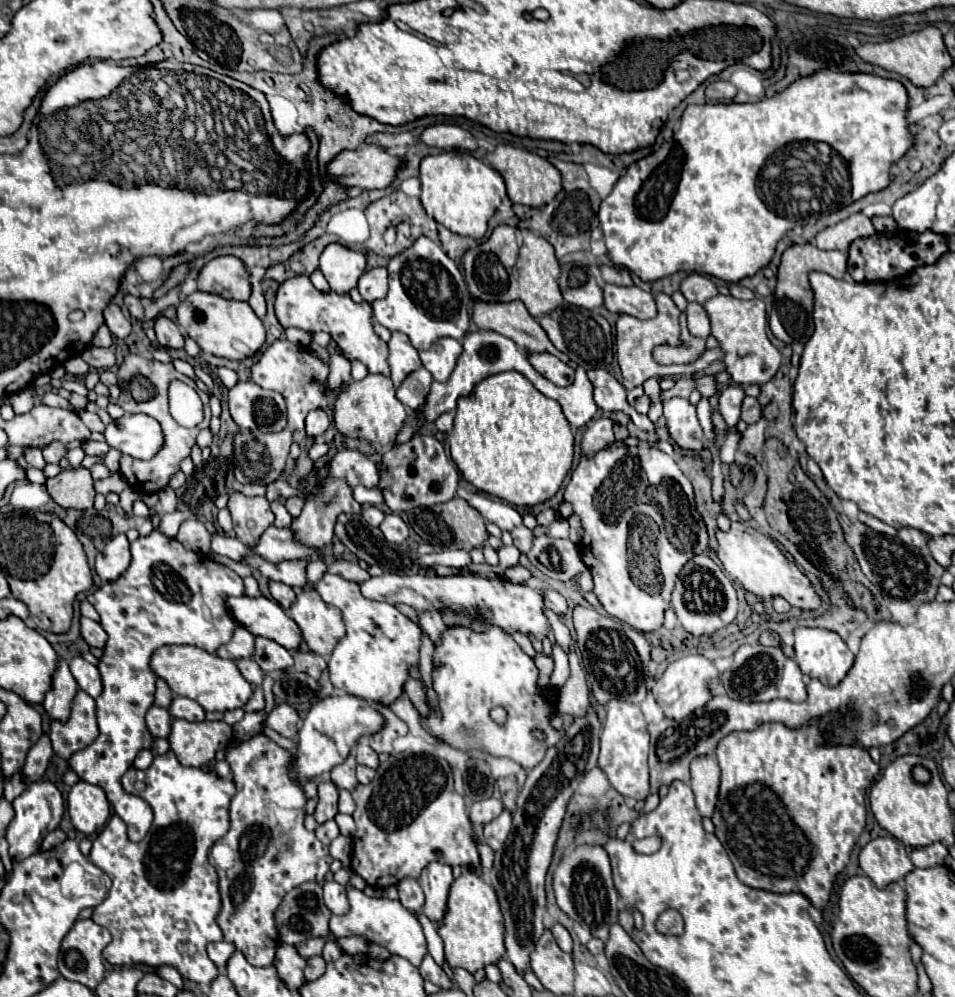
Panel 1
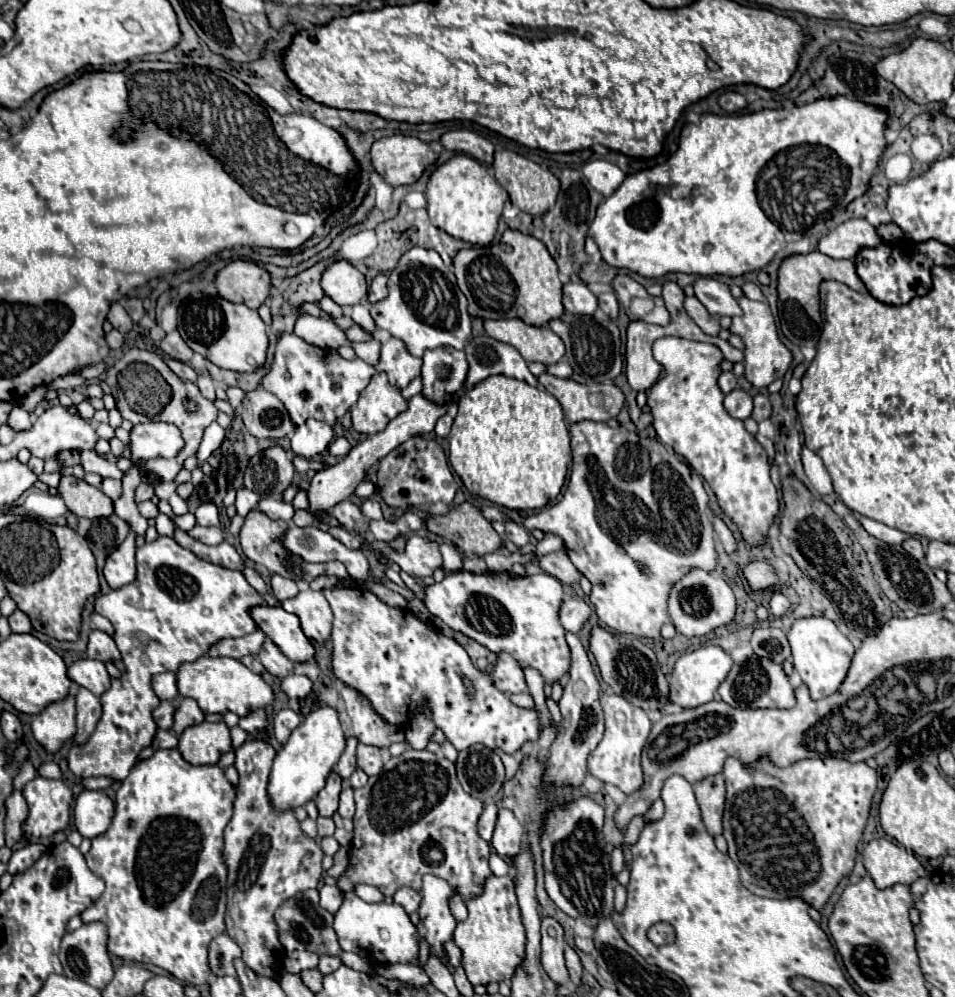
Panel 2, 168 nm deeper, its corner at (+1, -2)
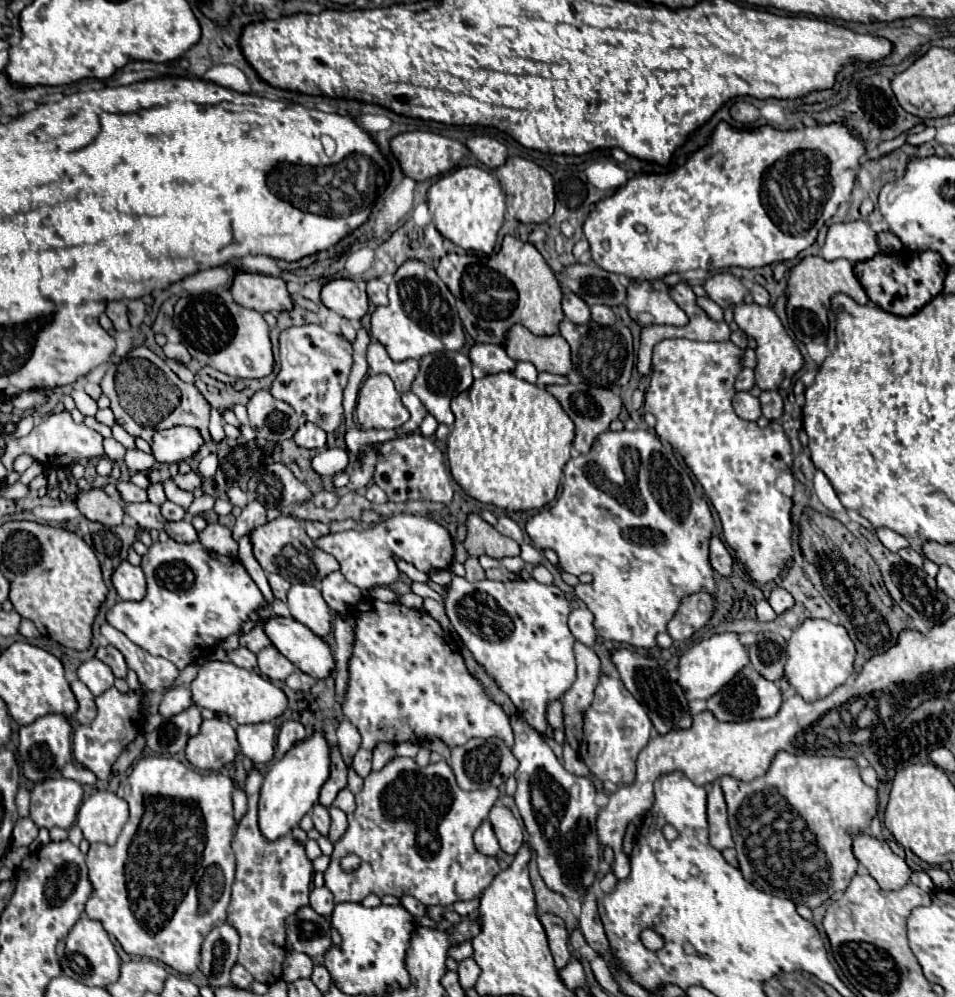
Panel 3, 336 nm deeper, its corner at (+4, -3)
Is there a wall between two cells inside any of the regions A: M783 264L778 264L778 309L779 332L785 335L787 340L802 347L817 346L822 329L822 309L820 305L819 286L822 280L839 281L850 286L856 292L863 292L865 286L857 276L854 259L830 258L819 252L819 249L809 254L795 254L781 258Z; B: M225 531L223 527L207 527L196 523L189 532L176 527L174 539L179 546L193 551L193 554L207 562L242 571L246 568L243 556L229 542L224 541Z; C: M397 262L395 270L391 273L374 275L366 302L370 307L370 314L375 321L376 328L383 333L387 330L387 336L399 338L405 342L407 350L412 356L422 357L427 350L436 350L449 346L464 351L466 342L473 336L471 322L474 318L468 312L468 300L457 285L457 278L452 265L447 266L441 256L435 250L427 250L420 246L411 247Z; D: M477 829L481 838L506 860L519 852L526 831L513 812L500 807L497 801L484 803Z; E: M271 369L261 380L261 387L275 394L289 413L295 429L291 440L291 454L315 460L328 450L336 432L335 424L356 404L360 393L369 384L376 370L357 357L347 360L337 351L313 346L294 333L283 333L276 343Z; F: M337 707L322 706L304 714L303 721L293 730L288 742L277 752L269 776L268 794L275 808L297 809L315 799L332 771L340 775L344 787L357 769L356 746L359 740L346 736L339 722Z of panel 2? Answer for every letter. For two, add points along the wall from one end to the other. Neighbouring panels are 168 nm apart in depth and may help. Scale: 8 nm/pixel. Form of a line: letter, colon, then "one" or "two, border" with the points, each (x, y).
A: one
B: two, border (186, 533), (203, 543), (215, 544), (224, 541)
C: two, border (387, 274), (387, 294), (378, 301), (369, 304)
D: two, border (500, 807), (497, 812), (490, 842)
E: two, border (334, 426), (325, 421), (310, 417), (295, 428)
F: two, border (347, 736), (344, 749), (333, 767), (334, 770)

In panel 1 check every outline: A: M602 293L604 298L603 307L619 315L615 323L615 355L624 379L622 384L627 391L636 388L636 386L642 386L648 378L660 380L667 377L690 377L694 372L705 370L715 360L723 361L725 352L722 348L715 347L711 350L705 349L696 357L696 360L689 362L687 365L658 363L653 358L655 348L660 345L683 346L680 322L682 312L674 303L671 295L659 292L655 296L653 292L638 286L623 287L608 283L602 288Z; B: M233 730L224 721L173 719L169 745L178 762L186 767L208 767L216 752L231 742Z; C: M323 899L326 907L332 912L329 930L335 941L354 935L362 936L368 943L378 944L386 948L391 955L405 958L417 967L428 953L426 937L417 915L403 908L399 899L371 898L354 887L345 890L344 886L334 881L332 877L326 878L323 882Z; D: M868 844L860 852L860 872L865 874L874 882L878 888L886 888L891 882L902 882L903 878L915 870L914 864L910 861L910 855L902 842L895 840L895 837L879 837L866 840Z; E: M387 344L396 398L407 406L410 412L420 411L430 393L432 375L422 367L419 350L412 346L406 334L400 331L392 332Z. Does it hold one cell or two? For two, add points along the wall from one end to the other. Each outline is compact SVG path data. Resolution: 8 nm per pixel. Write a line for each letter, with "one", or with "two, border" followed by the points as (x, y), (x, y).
A: two, border (656, 296), (656, 314), (653, 317), (641, 318), (628, 313), (619, 315)
B: one
C: two, border (347, 890), (348, 909), (344, 913), (332, 915)
D: one
E: two, border (421, 367), (412, 371), (395, 389)

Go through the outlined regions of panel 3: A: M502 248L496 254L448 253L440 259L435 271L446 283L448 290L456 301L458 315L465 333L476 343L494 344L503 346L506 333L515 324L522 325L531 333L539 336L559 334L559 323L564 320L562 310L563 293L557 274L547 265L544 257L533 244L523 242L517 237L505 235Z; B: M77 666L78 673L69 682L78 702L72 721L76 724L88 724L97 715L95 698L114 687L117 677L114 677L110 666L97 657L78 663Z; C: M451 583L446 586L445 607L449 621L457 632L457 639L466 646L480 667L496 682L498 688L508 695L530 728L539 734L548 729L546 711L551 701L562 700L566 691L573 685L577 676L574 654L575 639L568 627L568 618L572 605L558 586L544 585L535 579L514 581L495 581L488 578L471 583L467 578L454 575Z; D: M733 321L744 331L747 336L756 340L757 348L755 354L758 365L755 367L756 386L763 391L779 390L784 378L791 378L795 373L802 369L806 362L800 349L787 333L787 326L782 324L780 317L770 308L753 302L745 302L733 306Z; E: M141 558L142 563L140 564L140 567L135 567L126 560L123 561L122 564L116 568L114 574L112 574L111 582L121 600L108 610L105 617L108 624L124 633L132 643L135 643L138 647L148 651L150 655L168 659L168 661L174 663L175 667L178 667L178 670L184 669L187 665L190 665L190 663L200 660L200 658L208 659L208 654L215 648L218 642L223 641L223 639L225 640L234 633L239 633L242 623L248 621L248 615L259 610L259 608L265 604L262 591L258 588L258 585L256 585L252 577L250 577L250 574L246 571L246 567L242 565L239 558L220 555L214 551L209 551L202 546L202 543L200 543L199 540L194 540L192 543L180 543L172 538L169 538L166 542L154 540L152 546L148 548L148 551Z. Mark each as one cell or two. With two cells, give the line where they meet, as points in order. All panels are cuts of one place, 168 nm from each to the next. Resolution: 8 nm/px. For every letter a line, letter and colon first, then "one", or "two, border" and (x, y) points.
A: one
B: two, border (75, 677), (86, 687), (95, 697)
C: one
D: one
E: two, border (140, 566), (146, 582), (144, 596), (139, 600), (121, 600)

